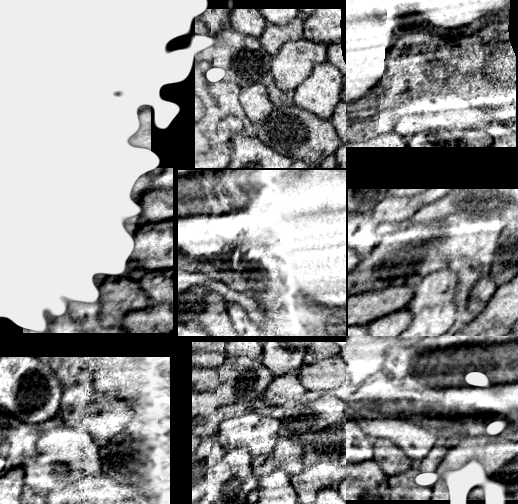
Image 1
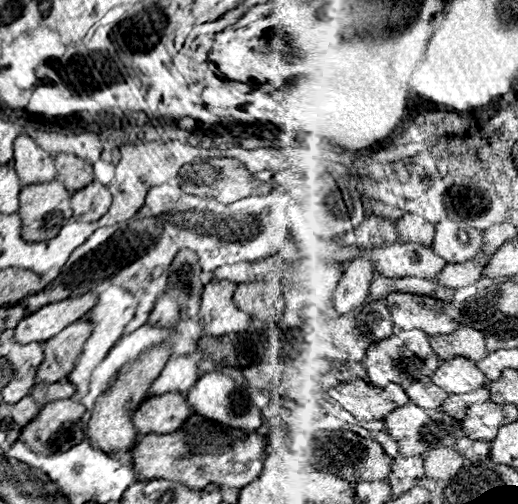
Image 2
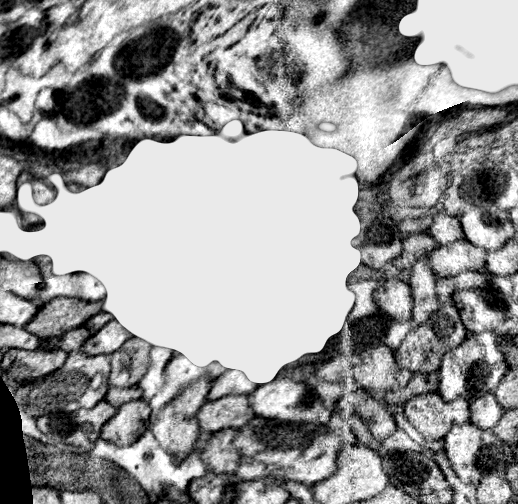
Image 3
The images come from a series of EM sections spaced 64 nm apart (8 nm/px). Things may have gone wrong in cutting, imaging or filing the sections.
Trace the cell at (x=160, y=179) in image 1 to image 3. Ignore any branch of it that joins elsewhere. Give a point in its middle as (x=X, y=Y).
(x=238, y=381)

